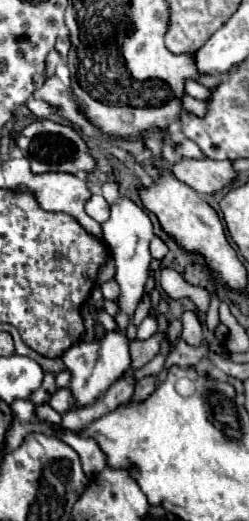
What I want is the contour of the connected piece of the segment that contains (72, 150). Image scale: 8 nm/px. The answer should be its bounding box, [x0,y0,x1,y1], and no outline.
[22,120,94,174]

